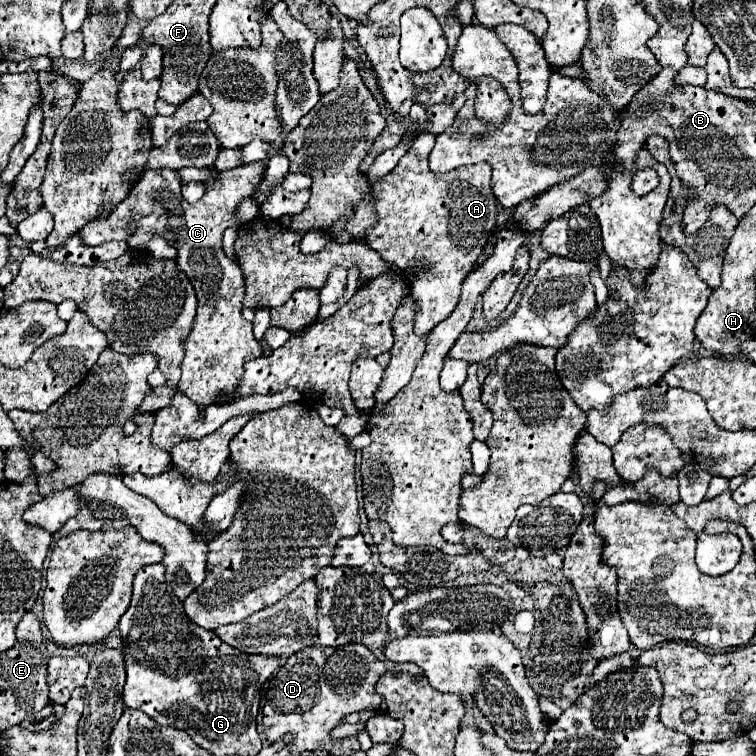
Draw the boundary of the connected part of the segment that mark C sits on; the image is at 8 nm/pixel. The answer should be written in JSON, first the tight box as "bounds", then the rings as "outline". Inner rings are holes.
{"bounds":[79,162,263,416],"outline":[[[251,162],[233,170],[223,170],[217,172],[215,168],[207,168],[213,176],[211,182],[205,184],[205,196],[197,202],[197,204],[189,204],[183,194],[181,194],[181,176],[177,170],[171,168],[161,168],[161,170],[145,170],[141,174],[141,178],[135,182],[135,186],[131,188],[131,196],[127,196],[127,200],[123,200],[123,204],[119,204],[107,218],[103,220],[91,220],[91,224],[85,224],[79,232],[79,238],[85,246],[99,246],[101,242],[107,240],[125,240],[129,244],[129,248],[147,248],[147,242],[151,238],[153,232],[159,232],[169,244],[173,244],[177,248],[177,266],[187,274],[187,278],[191,280],[195,292],[197,292],[197,316],[193,322],[193,332],[189,334],[189,338],[185,340],[185,358],[181,364],[181,380],[177,390],[181,394],[185,394],[187,398],[191,398],[197,406],[199,406],[199,416],[201,412],[205,412],[205,408],[209,404],[215,404],[217,400],[221,400],[223,396],[233,396],[239,388],[239,382],[243,380],[243,372],[245,372],[245,362],[259,358],[259,354],[263,354],[261,344],[255,340],[253,336],[253,324],[247,322],[241,316],[241,300],[243,300],[243,286],[241,286],[241,268],[235,260],[231,260],[225,250],[223,250],[223,230],[237,224],[237,220],[233,218],[235,208],[239,206],[239,200],[243,200],[245,196],[253,194],[253,188],[263,180],[263,162]],[[139,220],[139,232],[135,236],[127,236],[125,228],[127,222]]]}

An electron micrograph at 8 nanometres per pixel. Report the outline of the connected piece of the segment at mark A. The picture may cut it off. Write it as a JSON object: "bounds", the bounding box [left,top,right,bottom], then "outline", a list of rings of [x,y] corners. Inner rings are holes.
{"bounds":[365,134,497,338],"outline":[[[419,134],[409,146],[407,154],[399,160],[399,164],[371,190],[377,224],[367,228],[365,242],[389,264],[395,264],[401,270],[409,270],[411,266],[427,264],[427,272],[417,272],[411,296],[415,298],[415,334],[427,338],[429,332],[443,322],[451,310],[457,306],[461,282],[475,268],[475,260],[491,234],[491,228],[497,224],[497,198],[491,192],[491,164],[479,162],[475,166],[459,166],[447,174],[433,174],[427,164],[427,156],[433,148],[433,134]]]}

